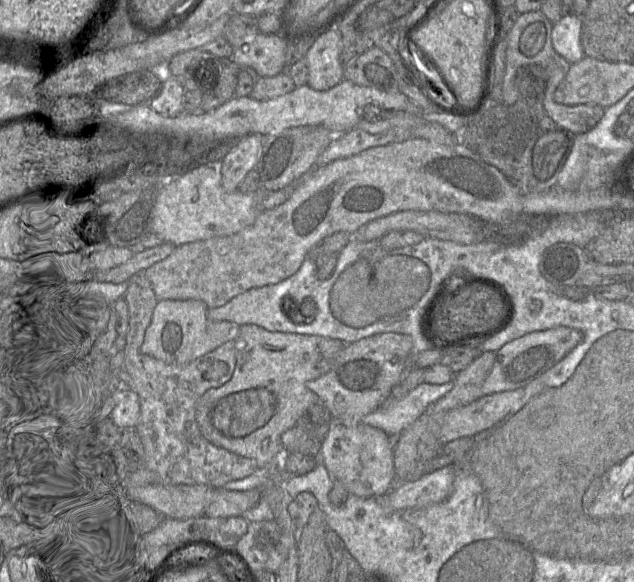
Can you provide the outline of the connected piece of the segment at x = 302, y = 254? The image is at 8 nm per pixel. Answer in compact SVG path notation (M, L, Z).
M421 138L408 139L400 143L372 147L358 154L335 160L329 164L315 166L312 170L304 174L300 181L297 181L297 186L287 201L275 208L264 210L258 215L252 226L232 235L214 237L176 246L175 250L167 258L148 267L142 273L150 282L159 300L196 299L203 301L209 308L217 308L249 289L276 284L294 275L307 257L308 251L323 238L336 232L354 234L374 219L406 210L467 214L486 222L508 221L520 215L525 215L522 210L521 191L499 169L483 161L475 150L463 144L442 145Z

